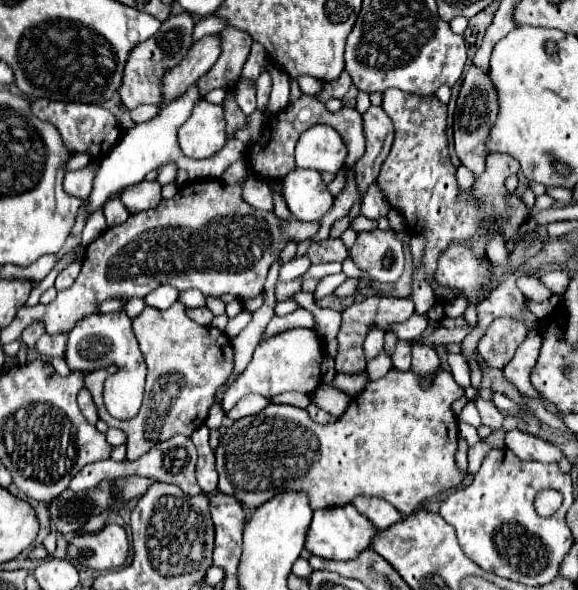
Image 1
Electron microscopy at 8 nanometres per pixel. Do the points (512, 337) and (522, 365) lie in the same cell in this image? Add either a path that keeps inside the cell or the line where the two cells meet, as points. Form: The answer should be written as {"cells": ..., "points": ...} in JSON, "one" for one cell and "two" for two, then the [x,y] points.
{"cells":"two","points":[[502,370],[514,358],[514,355],[516,354],[516,349],[518,349],[518,347],[524,342],[524,339],[526,339],[527,332]]}

